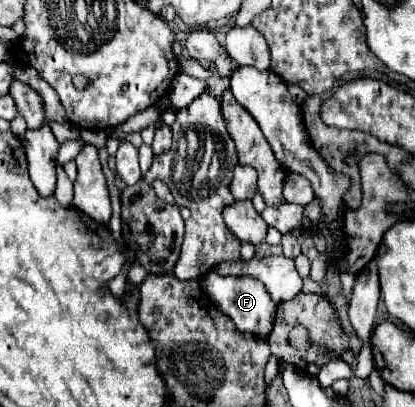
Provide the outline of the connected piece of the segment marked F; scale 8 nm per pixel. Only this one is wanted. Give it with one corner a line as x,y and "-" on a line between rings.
209,271
199,283
207,291
207,295
213,299
213,303
221,311
225,311
229,319
233,319
237,331
251,333
261,339
269,337
269,331
273,329
277,305
273,303
269,291
265,291
263,283
257,283
257,279
251,279
251,277
221,277
215,271

